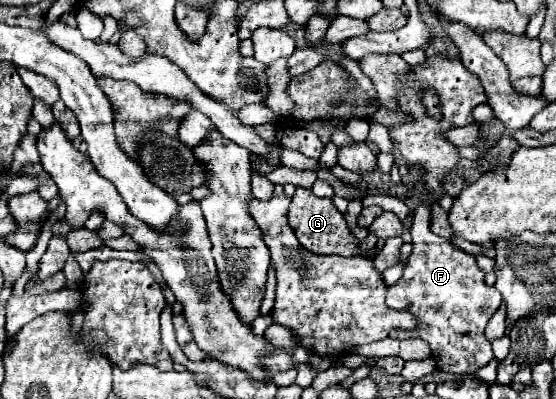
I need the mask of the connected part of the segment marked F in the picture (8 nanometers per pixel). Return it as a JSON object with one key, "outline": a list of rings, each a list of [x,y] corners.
{"outline":[[[428,197],[414,211],[414,221],[410,227],[412,243],[416,245],[406,261],[404,275],[398,283],[388,287],[386,305],[396,311],[408,311],[418,319],[418,327],[410,331],[391,330],[392,339],[420,337],[430,343],[432,357],[438,369],[444,373],[476,373],[480,367],[494,359],[488,337],[484,335],[486,323],[496,313],[502,303],[500,293],[486,285],[484,273],[478,269],[474,255],[454,247],[448,239],[436,237],[430,231],[430,213],[438,197]]]}

